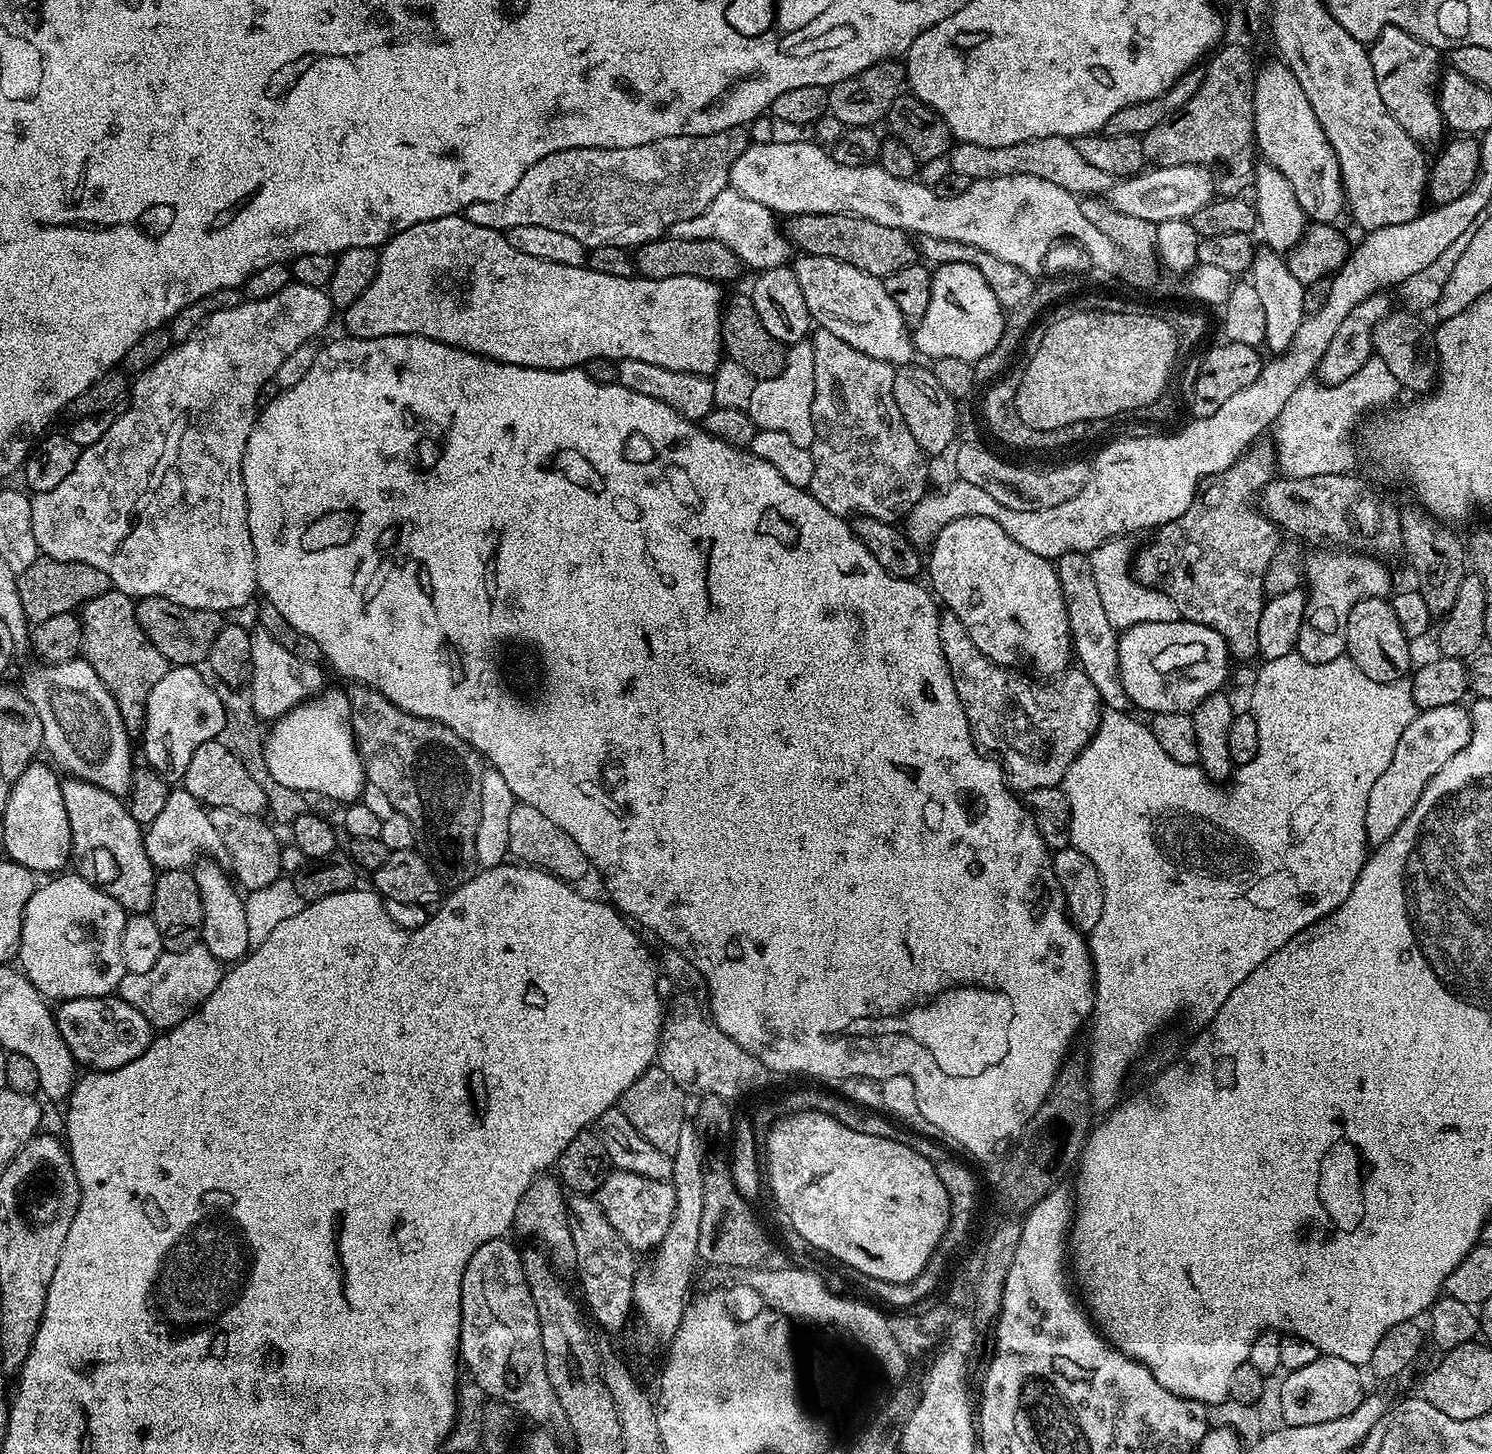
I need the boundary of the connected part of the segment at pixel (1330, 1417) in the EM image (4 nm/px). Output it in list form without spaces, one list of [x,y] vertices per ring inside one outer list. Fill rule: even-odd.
[[[1327,1354],[1317,1355],[1310,1366],[1302,1366],[1298,1370],[1287,1373],[1280,1384],[1280,1416],[1287,1426],[1314,1426],[1314,1422],[1334,1422],[1334,1418],[1346,1418],[1364,1401],[1366,1389],[1364,1380],[1360,1377],[1361,1369],[1355,1364],[1346,1362],[1337,1356]]]

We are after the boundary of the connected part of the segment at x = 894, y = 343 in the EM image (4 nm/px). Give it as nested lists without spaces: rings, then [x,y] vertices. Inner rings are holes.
[[[800,254],[795,260],[794,271],[802,298],[806,298],[809,317],[815,323],[817,320],[823,331],[834,334],[834,338],[842,338],[842,342],[862,350],[867,356],[886,360],[893,366],[904,366],[911,361],[908,359],[914,356],[914,344],[909,329],[898,306],[894,306],[894,298],[886,294],[881,277],[866,274],[838,258]]]

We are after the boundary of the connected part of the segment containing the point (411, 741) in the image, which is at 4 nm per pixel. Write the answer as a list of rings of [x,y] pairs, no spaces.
[[[367,686],[353,687],[352,732],[356,736],[356,748],[364,763],[364,774],[372,784],[392,803],[391,807],[401,812],[421,833],[424,832],[440,844],[452,856],[440,856],[434,860],[435,867],[449,885],[465,884],[478,871],[476,862],[476,839],[478,822],[482,818],[482,774],[486,764],[479,752],[472,748],[450,726],[438,720],[427,720],[402,710],[390,702],[381,692]]]

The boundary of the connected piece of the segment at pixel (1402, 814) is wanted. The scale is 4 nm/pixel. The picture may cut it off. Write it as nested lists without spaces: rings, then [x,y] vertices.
[[[1463,703],[1437,708],[1425,708],[1417,711],[1416,716],[1402,730],[1402,738],[1398,738],[1398,750],[1394,750],[1394,758],[1390,758],[1390,766],[1378,774],[1374,786],[1370,786],[1370,798],[1366,802],[1366,834],[1369,845],[1379,846],[1402,826],[1402,822],[1414,810],[1418,798],[1422,798],[1422,790],[1458,754],[1466,747],[1472,737],[1472,717]]]

